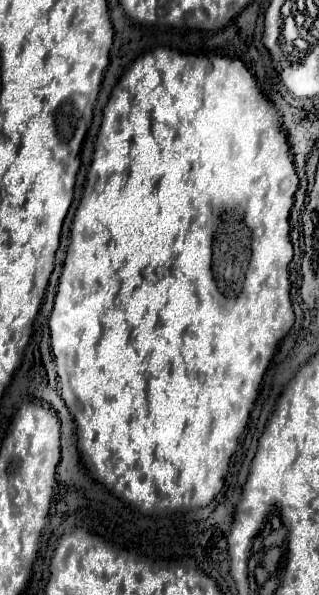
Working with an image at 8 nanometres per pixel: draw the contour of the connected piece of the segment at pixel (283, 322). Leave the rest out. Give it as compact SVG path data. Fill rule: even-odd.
M159 47L137 57L113 89L103 109L103 123L95 141L93 161L87 171L87 189L83 191L81 203L73 217L71 245L67 249L49 327L55 365L59 369L61 395L77 423L79 449L85 465L93 477L99 479L99 483L143 515L207 507L223 487L229 459L235 453L237 439L247 425L249 411L257 399L267 365L277 343L289 333L295 321L289 301L291 285L287 267L293 259L289 215L297 189L299 179L285 131L281 129L281 113L261 93L247 63L237 57L207 57ZM215 279L223 281L223 291ZM203 477L209 477L209 489L203 483Z

